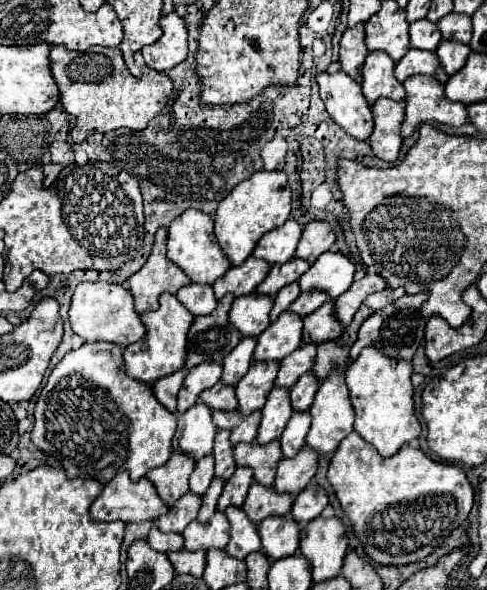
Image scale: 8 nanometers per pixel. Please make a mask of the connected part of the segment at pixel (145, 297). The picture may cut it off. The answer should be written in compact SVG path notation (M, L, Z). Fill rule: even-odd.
M159 228L153 250L151 250L145 266L127 280L129 292L133 294L137 314L159 308L159 296L163 292L177 294L179 288L183 288L191 282L183 272L179 272L179 268L175 264L171 264L167 260L165 246L167 246L167 230Z

